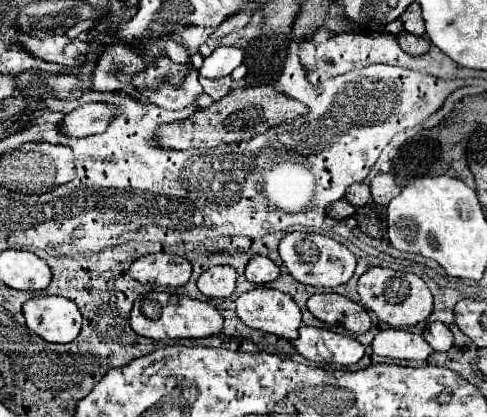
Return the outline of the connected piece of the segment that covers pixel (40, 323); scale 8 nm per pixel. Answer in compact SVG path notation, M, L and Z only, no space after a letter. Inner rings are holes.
M61 296L31 298L23 306L27 326L47 342L73 342L81 332L81 312Z

